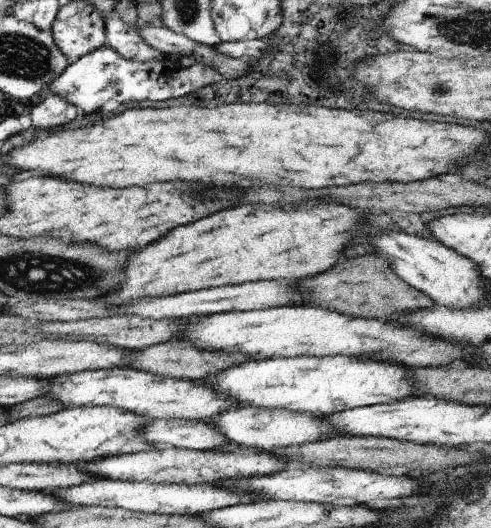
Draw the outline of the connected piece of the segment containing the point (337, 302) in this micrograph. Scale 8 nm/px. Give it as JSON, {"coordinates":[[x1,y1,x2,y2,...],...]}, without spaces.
{"coordinates":[[365,255,357,257,357,259,342,259,337,265,334,265,325,271,311,277,311,279,297,280,297,291,301,293,305,306,323,307,329,311,339,311,345,315,353,315,353,317,377,318,383,321,399,319,401,315,409,315,415,309,429,309,436,304,433,299,425,295,422,291,415,289,409,285,407,281,403,281,391,267,389,261,381,255]]}

